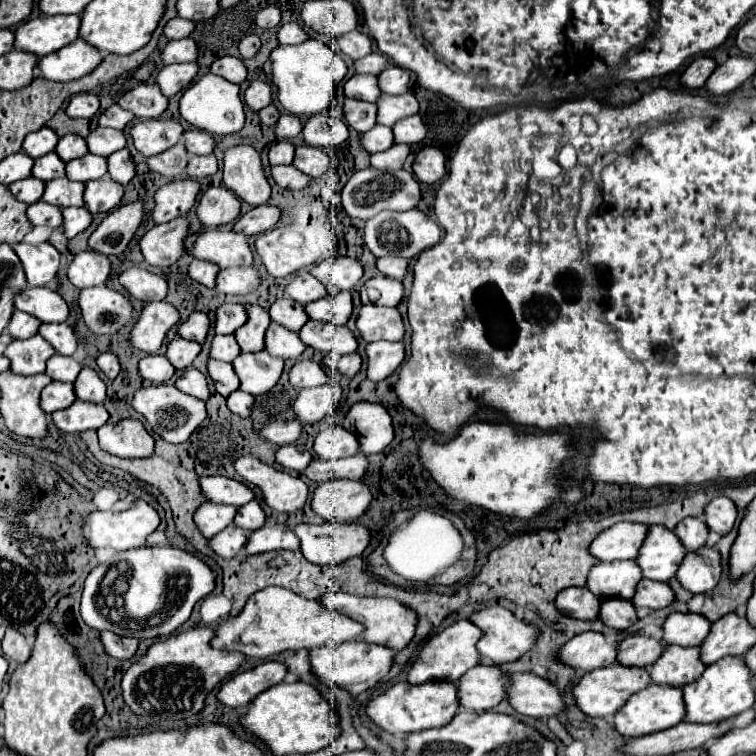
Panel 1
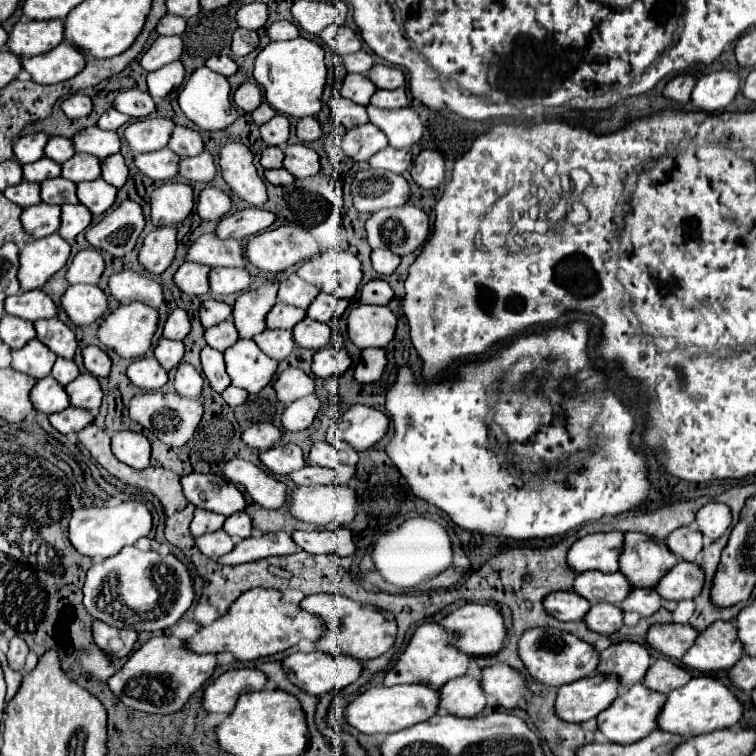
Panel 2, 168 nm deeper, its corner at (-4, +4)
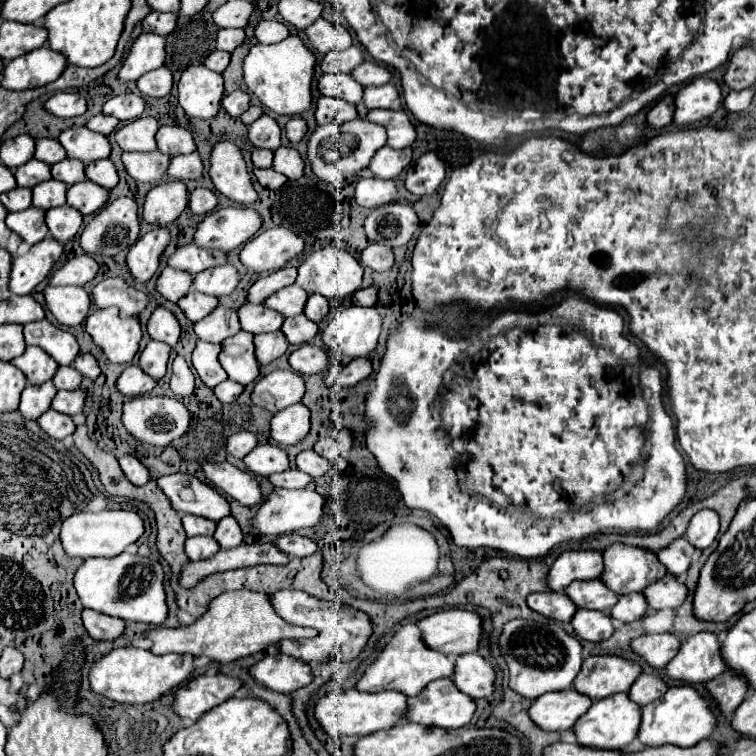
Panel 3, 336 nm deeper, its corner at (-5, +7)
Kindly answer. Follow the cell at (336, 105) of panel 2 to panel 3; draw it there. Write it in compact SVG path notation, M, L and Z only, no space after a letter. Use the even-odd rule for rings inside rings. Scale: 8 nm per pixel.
M320 97L316 105L316 121L318 125L326 123L346 123L358 117L358 111L354 105L336 99L336 97Z

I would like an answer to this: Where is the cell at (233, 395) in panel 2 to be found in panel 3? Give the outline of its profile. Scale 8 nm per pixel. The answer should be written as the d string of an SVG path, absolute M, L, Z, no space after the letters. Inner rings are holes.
M222 381L220 385L216 385L214 393L216 397L222 401L222 403L232 403L238 399L238 395L244 391L244 387L240 383L234 383L234 381Z

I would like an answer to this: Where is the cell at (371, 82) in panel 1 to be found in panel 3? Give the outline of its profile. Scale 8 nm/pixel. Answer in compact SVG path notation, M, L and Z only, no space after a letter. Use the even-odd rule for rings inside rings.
M330 73L330 75L322 75L318 81L318 89L322 95L330 95L330 97L340 97L352 105L362 101L364 95L364 87L360 83L356 83L352 79L352 75L348 73Z

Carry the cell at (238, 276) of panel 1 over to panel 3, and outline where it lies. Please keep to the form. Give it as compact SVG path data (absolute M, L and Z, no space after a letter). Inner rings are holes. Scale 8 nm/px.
M226 263L226 265L212 267L212 269L196 273L192 285L200 293L222 297L222 295L230 295L238 283L240 283L240 277L238 277L236 267Z

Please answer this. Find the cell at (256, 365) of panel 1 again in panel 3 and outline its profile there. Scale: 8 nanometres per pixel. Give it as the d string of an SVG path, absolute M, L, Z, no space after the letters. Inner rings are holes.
M240 331L222 343L220 363L228 373L228 379L240 385L248 385L260 375L260 365L254 353L252 339L254 339L252 333Z

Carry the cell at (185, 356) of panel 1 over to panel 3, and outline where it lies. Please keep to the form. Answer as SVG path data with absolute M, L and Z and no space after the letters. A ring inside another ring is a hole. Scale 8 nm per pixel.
M150 341L146 345L146 349L142 351L140 355L140 367L156 377L156 379L162 379L164 373L166 373L166 365L168 365L168 357L170 357L170 351L172 347L168 343L160 343L160 341Z

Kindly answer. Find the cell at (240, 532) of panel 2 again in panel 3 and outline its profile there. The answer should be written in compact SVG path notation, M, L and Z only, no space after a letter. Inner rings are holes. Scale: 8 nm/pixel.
M232 515L224 517L222 521L218 521L218 529L216 529L214 537L216 537L216 541L220 543L222 549L238 547L238 545L242 545L242 539L244 539L242 529L240 529L238 521Z

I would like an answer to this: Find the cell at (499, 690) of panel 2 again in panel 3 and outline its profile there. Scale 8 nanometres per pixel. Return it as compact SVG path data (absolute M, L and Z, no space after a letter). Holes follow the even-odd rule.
M478 653L460 655L456 659L454 683L460 691L474 699L490 697L496 691L496 669Z

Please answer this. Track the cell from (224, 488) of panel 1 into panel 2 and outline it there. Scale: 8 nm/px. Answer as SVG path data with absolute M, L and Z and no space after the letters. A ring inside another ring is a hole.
M189 474L181 478L183 496L197 508L231 516L245 508L243 494L227 480L213 480L213 474Z

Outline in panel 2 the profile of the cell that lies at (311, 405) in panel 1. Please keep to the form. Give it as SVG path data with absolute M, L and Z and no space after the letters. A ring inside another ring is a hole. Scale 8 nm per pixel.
M309 394L305 398L299 398L295 402L291 402L285 412L281 414L281 424L285 430L289 432L299 432L311 426L317 410L319 410L321 402L315 394Z

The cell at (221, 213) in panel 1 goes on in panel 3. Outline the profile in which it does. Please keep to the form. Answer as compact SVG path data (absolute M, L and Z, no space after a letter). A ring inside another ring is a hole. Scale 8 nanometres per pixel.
M194 189L190 193L190 209L196 215L208 215L216 209L218 197L210 189Z

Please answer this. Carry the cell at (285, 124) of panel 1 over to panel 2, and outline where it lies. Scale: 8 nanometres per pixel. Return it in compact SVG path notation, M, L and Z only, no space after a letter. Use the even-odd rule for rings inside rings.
M275 114L269 122L259 128L261 140L267 146L283 146L289 138L289 120L283 114Z

